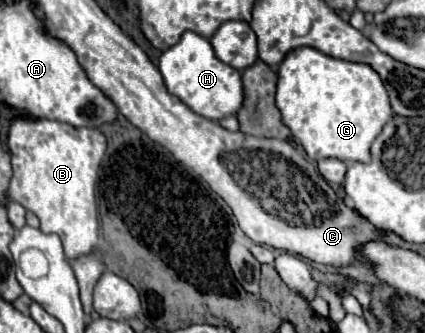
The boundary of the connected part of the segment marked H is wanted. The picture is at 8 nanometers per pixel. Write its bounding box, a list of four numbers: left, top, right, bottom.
[158,31,242,121]

